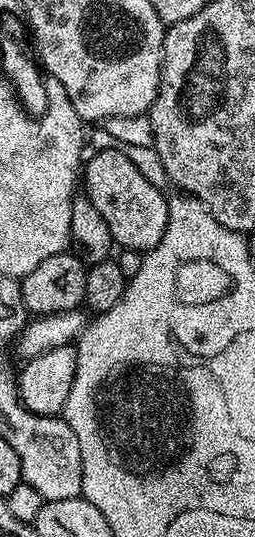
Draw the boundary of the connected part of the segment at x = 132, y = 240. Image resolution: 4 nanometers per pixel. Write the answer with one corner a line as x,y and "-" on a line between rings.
122,149
99,150
89,158
81,170
81,186
87,198
93,200
97,212
105,216
105,224
109,224
115,246
140,252
152,250
161,236
165,236
167,194
149,184
149,180
145,180
141,172
137,172
133,160
129,160

